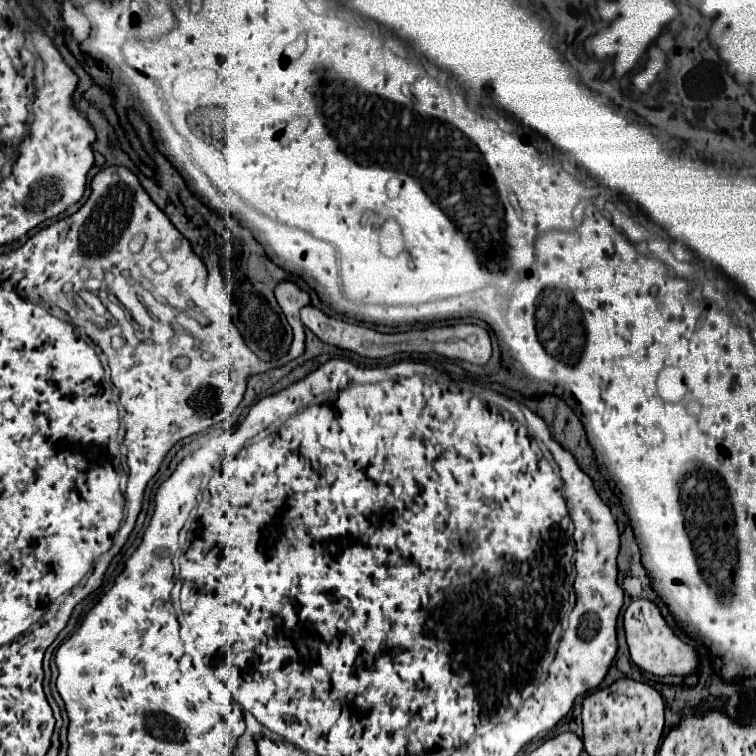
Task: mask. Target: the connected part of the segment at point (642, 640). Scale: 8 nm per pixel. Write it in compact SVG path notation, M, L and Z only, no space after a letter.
M634 599L628 605L624 613L624 631L626 631L626 641L630 647L632 661L646 673L652 673L658 677L664 677L664 675L686 677L700 667L698 651L674 633L674 629L662 617L660 607L650 599Z

